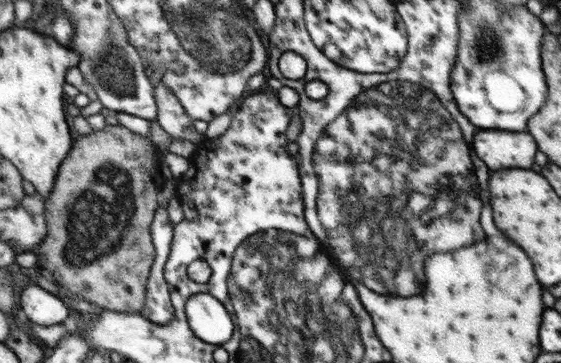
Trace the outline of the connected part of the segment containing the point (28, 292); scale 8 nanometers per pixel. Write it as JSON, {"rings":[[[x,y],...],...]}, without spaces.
{"rings":[[[35,284],[22,288],[21,306],[30,322],[41,326],[59,325],[69,312],[59,296],[53,296]]]}

